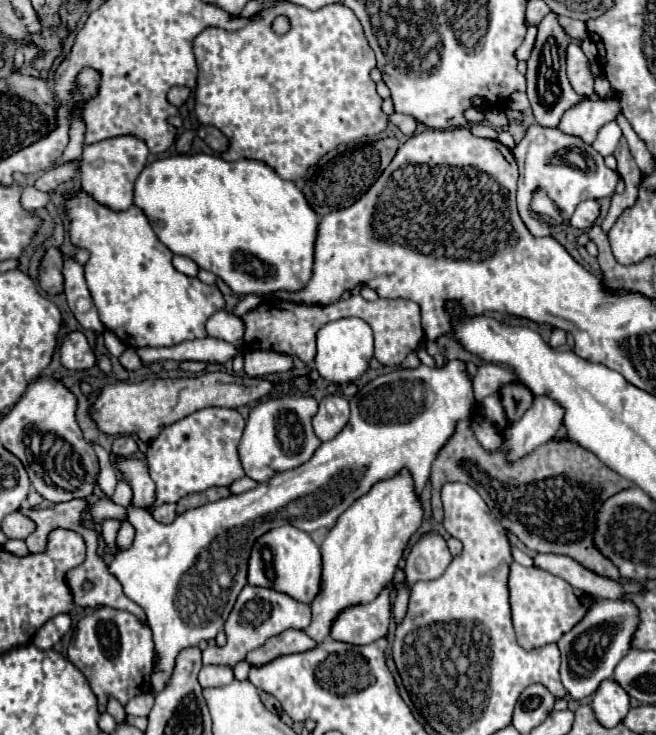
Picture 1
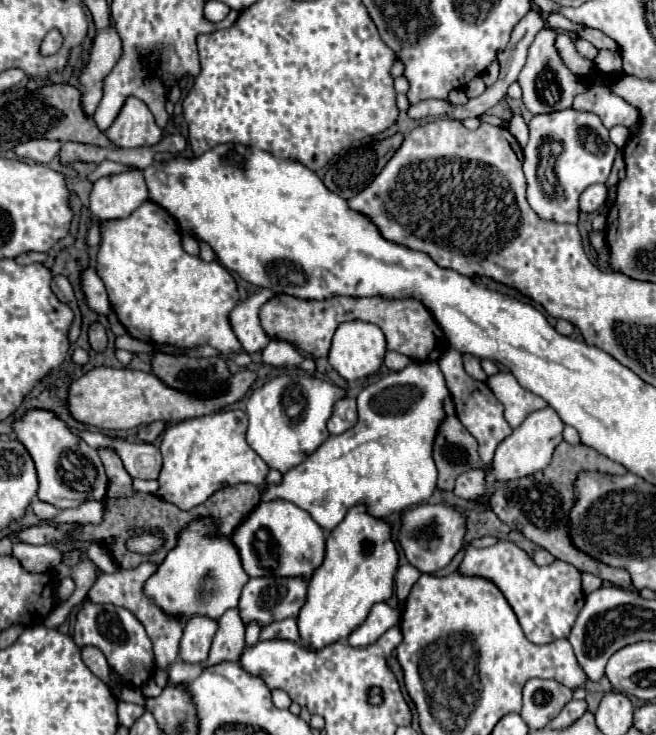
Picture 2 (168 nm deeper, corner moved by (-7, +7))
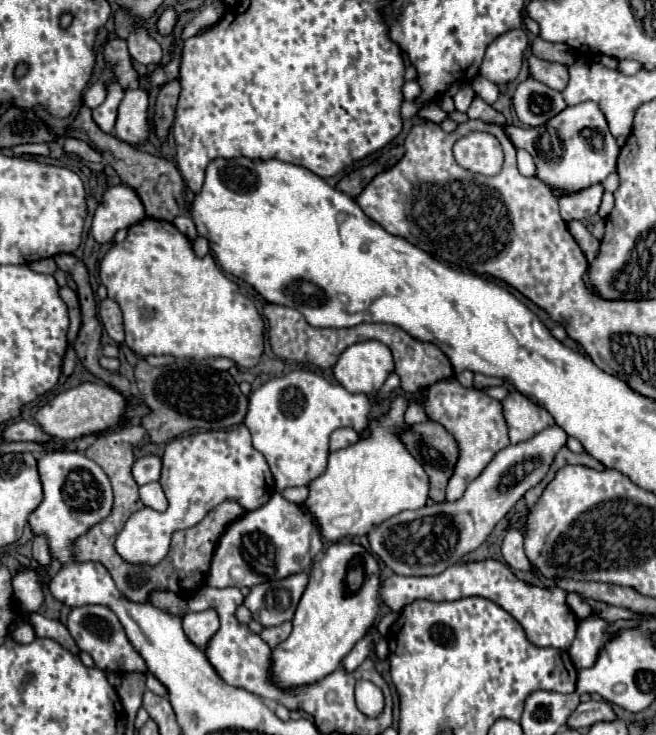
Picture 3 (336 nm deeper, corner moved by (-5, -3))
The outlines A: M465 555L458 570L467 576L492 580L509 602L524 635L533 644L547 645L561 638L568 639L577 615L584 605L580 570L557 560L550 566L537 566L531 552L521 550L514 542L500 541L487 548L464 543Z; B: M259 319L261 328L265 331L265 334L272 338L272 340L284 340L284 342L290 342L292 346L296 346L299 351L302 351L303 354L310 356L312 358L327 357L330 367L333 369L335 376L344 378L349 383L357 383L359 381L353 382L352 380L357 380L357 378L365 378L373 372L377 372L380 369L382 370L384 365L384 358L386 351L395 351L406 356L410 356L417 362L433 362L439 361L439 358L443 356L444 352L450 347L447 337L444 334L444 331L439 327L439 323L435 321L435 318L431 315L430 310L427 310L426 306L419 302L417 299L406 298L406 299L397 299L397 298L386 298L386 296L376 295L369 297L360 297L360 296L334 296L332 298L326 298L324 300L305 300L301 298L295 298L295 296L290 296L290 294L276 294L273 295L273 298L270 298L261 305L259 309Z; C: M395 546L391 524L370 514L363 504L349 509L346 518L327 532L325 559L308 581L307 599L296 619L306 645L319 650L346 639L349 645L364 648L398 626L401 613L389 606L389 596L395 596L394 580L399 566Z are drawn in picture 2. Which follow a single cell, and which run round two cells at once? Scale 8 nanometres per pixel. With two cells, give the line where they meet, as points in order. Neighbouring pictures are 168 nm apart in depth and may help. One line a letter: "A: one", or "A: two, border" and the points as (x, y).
A: one
B: two, border (386, 350), (385, 338), (374, 323), (350, 319), (335, 327), (327, 356)
C: two, border (388, 602), (379, 601), (376, 603), (346, 639)

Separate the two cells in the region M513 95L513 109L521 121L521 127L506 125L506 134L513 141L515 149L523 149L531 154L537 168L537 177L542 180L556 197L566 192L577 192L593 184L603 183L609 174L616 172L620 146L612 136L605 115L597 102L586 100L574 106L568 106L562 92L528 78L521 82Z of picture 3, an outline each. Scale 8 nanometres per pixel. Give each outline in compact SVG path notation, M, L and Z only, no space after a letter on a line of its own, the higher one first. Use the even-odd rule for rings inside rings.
M528 78L513 95L513 109L524 127L542 126L568 106L562 92Z
M591 100L567 106L542 126L506 125L506 134L513 141L515 149L523 149L531 154L538 179L542 180L556 197L603 183L603 180L617 169L620 146L612 136L599 104Z

